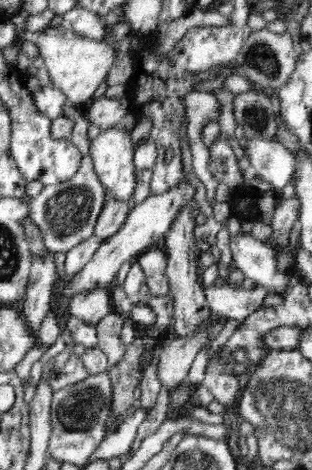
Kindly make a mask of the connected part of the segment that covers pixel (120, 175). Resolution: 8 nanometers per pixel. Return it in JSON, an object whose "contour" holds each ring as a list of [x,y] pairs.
{"contour":[[[118,123],[90,142],[88,152],[99,181],[115,200],[130,202],[135,192],[137,176],[131,137],[123,124]]]}

